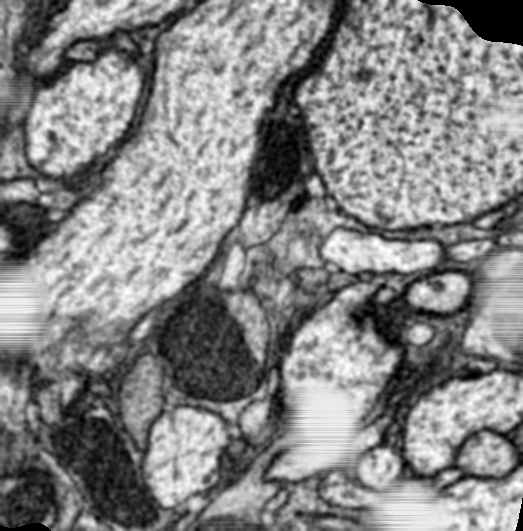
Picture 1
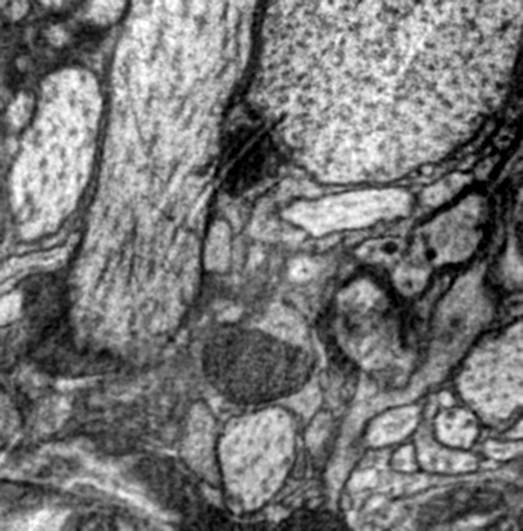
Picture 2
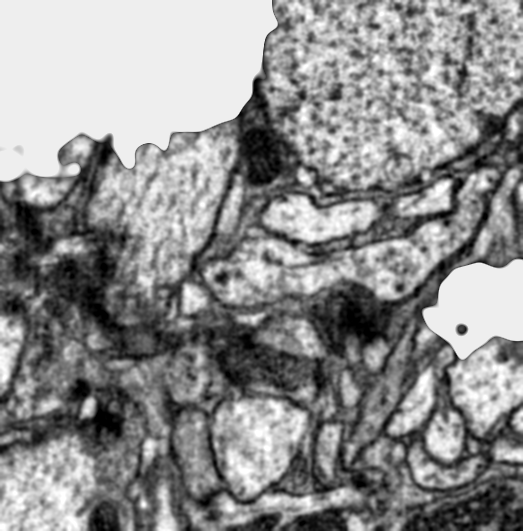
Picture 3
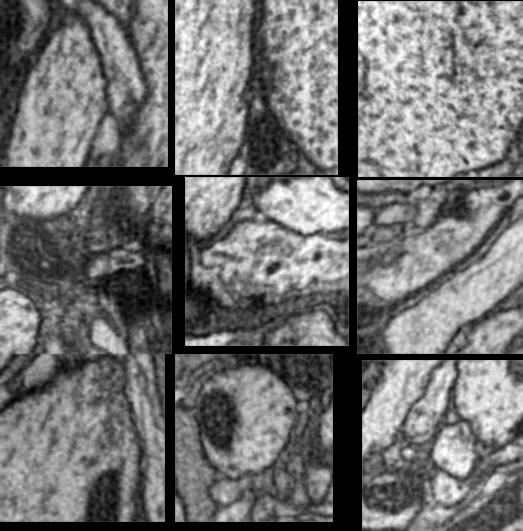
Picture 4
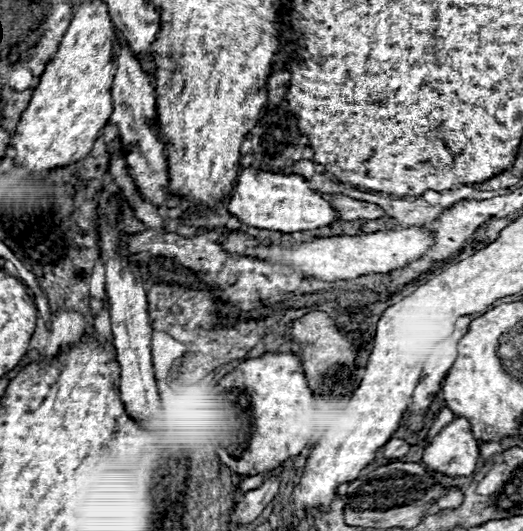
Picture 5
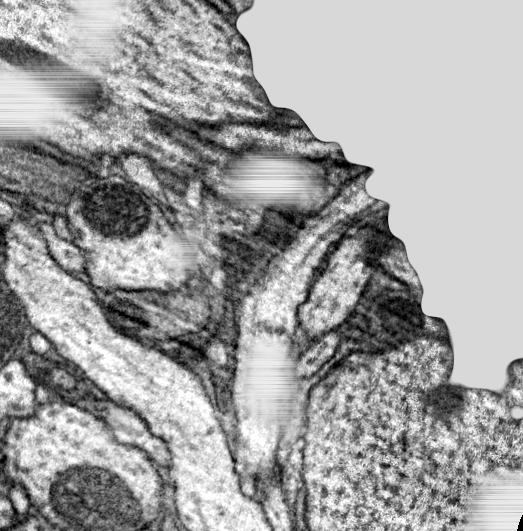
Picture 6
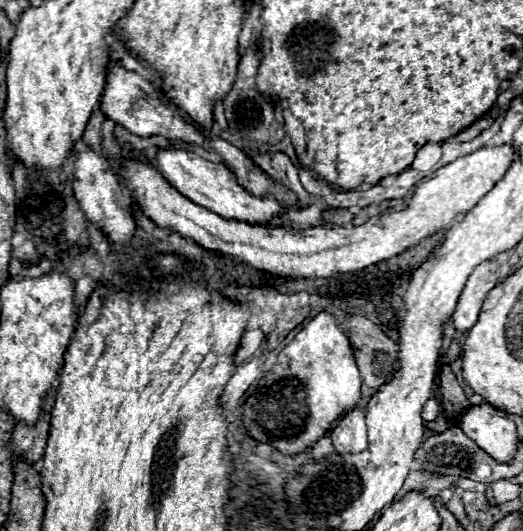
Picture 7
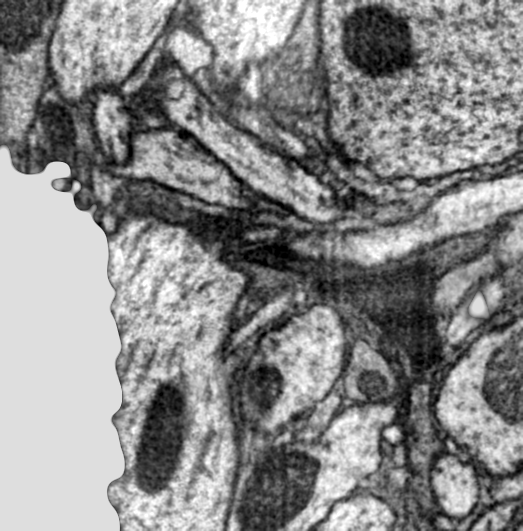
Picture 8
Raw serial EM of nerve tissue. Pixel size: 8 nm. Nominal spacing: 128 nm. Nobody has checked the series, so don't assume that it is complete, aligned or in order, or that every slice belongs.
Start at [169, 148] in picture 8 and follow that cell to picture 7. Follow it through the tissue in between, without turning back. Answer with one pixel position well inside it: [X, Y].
[217, 188]

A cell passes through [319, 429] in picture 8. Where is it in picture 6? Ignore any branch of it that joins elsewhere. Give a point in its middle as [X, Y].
[66, 255]

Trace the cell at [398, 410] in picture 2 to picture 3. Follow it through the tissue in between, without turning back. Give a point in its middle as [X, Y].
[415, 410]

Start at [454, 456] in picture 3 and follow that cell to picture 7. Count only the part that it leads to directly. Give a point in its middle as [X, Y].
[496, 435]

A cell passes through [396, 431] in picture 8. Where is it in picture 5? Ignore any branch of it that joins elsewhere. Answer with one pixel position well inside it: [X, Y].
[398, 449]

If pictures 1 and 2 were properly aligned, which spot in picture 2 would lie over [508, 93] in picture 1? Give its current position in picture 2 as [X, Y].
[444, 15]

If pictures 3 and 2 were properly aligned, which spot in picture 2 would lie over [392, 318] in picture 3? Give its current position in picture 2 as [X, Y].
[401, 320]

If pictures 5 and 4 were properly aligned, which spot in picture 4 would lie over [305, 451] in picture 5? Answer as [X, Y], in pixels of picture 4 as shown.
[298, 437]

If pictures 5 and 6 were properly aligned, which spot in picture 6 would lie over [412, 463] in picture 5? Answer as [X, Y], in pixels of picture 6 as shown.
[19, 352]

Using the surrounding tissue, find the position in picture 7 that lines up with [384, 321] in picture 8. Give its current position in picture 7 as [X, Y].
[391, 303]

